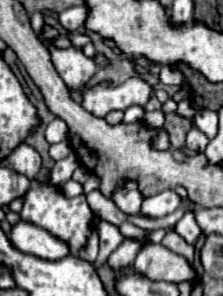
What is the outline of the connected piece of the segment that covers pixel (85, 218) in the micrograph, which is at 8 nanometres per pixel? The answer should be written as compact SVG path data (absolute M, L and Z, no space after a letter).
M32 180L30 192L24 196L20 218L48 230L50 234L54 234L56 238L62 238L64 242L70 242L70 250L74 250L74 256L78 254L78 250L86 244L88 236L92 234L92 222L94 222L94 214L86 202L86 196L66 198L60 188L54 188L52 184L44 186L40 180Z

